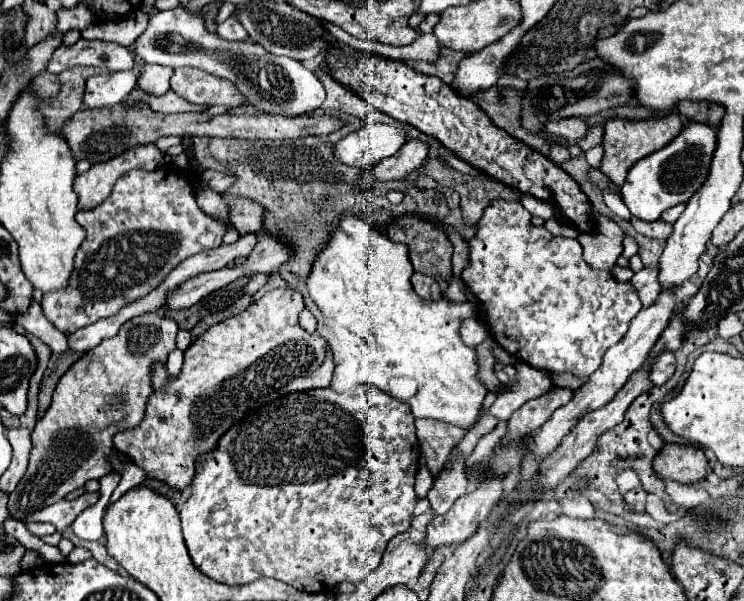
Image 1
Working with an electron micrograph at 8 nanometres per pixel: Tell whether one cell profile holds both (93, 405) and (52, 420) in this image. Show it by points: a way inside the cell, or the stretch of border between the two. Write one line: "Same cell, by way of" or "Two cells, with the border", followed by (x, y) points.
Same cell, by way of (75, 406)

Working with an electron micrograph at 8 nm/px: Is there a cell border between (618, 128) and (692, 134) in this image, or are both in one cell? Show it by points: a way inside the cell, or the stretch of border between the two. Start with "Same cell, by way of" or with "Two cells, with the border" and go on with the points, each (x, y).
Two cells, with the border (618, 187), (625, 183), (629, 169), (637, 161), (668, 145), (684, 129), (685, 122)

